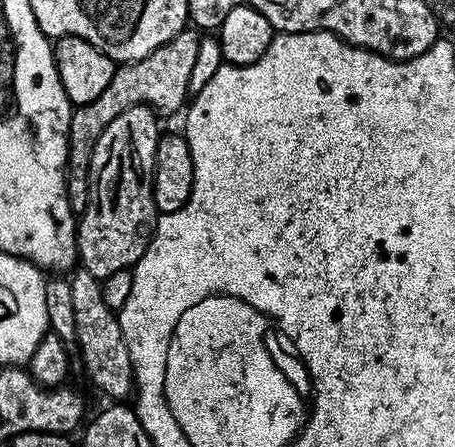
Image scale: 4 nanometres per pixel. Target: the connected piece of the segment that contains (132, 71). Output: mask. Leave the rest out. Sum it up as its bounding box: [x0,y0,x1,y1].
[66,29,203,216]

